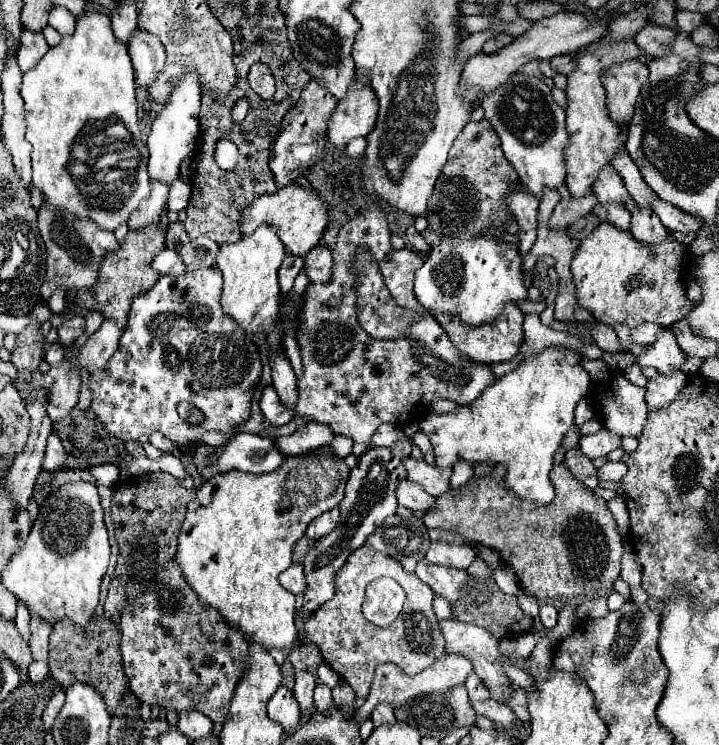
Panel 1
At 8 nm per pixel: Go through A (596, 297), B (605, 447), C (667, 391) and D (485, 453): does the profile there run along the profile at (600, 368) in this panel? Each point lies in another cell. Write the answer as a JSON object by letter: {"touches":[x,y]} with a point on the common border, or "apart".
{"A":"apart","B":{"touches":[612,432]},"C":{"touches":[645,401]},"D":{"touches":[585,370]}}

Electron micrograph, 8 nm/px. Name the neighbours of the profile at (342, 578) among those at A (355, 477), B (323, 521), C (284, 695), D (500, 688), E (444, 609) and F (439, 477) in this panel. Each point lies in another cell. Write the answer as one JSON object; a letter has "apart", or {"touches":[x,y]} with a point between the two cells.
{"A":{"touches":[334,582]},"B":"apart","C":"apart","D":{"touches":[443,636]},"E":{"touches":[434,610]},"F":"apart"}

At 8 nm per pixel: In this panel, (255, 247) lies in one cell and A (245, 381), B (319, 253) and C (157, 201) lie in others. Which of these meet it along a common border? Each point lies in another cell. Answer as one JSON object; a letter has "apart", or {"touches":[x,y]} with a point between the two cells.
{"A":{"touches":[228,315]},"B":"apart","C":"apart"}

